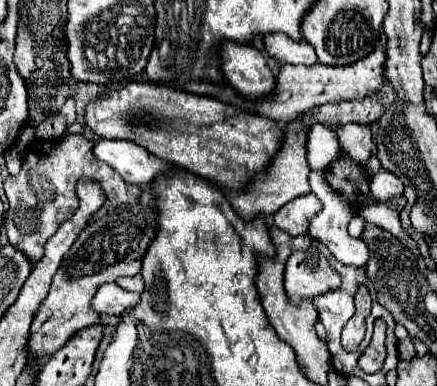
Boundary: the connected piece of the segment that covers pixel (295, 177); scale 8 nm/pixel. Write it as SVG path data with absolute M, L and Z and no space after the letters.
M299 119L291 121L285 129L285 139L283 139L283 147L279 149L277 157L273 159L271 167L267 173L263 175L257 175L255 183L249 185L247 191L239 193L239 195L231 195L227 193L233 209L243 217L243 219L251 219L255 217L257 213L263 213L263 215L271 215L275 213L277 209L281 209L285 203L293 201L295 197L299 195L307 195L309 193L309 183L307 183L307 177L309 177L309 165L307 165L307 159L305 159L305 141L307 141L307 133L301 125Z

